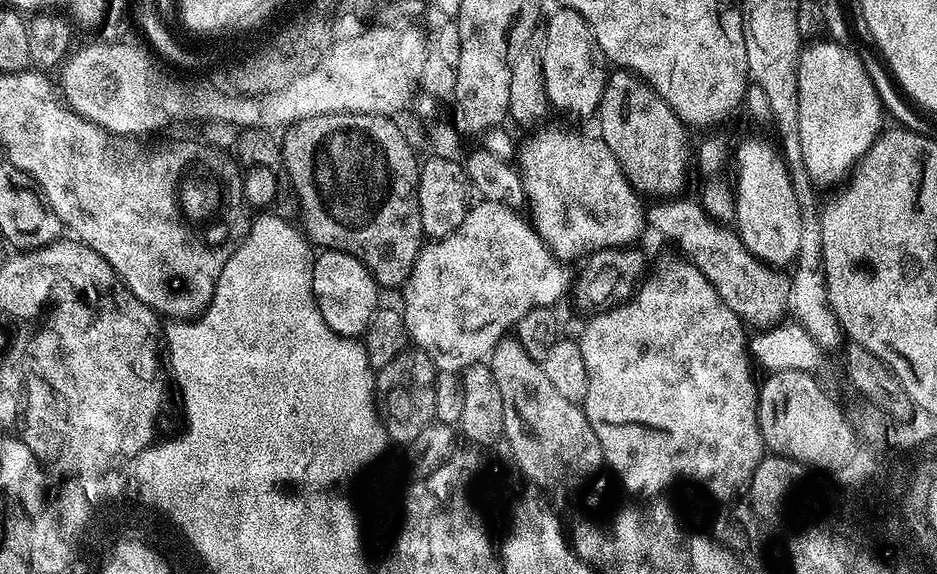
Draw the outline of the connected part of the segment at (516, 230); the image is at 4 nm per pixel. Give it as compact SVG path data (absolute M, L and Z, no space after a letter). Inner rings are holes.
M480 200L473 203L468 209L466 218L462 222L459 230L452 232L449 236L443 236L441 240L432 240L425 243L420 249L418 258L414 262L412 272L408 279L402 285L402 293L404 292L404 306L402 305L402 313L405 322L405 330L407 339L419 351L424 352L434 362L434 366L440 372L463 373L464 370L472 364L479 364L487 361L491 357L494 346L498 341L505 339L515 329L516 324L522 318L526 318L526 314L530 314L533 308L551 309L555 300L565 299L566 293L570 288L570 272L568 272L563 263L557 260L552 252L540 240L535 229L527 219L520 217L521 213L515 208L507 208L498 202L490 202L489 200Z

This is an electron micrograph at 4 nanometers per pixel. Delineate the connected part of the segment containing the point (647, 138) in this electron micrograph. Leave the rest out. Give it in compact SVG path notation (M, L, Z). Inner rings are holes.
M613 71L604 85L599 116L599 139L604 141L610 154L618 158L618 166L622 166L626 178L637 192L648 197L655 192L668 192L675 186L676 156L684 156L688 152L689 129L649 84L630 72Z

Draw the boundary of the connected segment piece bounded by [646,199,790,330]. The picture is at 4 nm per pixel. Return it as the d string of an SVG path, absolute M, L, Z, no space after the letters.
M695 199L672 200L669 204L656 204L646 212L649 229L661 232L668 240L680 243L679 251L691 260L702 274L706 274L718 290L722 302L738 314L745 325L756 330L775 328L785 319L790 298L790 276L787 271L771 264L763 264L742 242L735 227L720 224Z

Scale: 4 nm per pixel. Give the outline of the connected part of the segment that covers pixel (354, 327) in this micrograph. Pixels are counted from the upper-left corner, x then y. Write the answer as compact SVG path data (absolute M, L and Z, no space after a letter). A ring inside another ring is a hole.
M331 250L321 251L312 261L312 293L322 318L326 318L326 326L353 338L363 337L382 295L375 276L366 265L350 254Z

